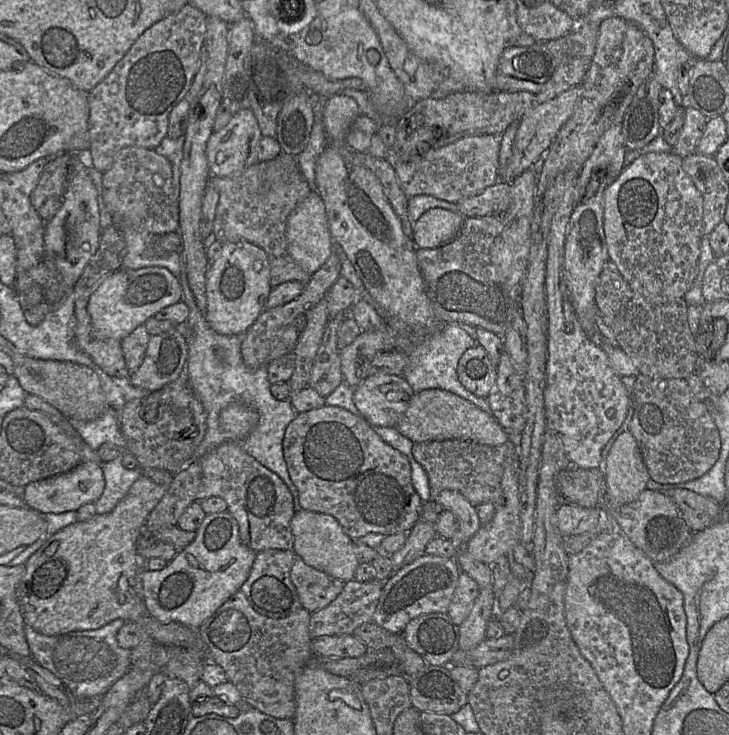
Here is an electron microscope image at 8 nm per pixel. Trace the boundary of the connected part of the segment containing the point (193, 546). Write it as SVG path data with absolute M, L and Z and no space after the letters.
M228 512L206 514L195 539L159 571L140 570L143 600L149 613L161 623L177 622L199 629L249 577L256 552L242 543L239 525Z

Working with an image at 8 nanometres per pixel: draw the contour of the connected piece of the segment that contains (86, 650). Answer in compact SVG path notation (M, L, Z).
M116 619L99 629L75 631L58 636L43 635L26 625L25 637L33 659L59 678L74 698L102 697L131 667L130 650L120 647L117 642L117 633L125 623L122 619Z

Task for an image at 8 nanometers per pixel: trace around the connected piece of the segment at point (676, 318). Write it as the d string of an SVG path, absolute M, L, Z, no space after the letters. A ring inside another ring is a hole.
M608 259L596 284L595 302L598 313L613 331L618 346L628 355L640 374L657 378L686 379L693 373L697 359L696 343L688 324L688 305L683 298L664 305L648 303L631 289L614 262Z

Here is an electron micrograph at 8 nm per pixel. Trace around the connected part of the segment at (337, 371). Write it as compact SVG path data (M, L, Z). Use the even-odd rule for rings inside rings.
M343 314L328 320L310 372L309 386L323 398L329 396L343 381L337 348L337 332L342 321Z

